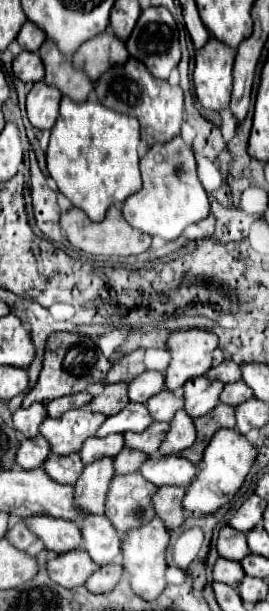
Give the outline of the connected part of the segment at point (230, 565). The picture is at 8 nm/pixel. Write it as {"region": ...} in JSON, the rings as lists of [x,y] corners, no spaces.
{"region":[[[219,557],[213,565],[213,581],[221,581],[231,587],[237,587],[243,577],[245,577],[245,573],[237,561],[229,561],[229,559]]]}

